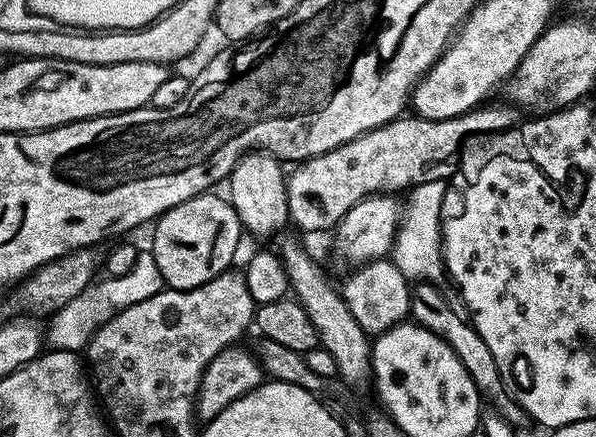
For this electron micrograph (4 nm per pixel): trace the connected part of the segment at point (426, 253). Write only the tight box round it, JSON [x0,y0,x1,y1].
[390,180,447,285]

